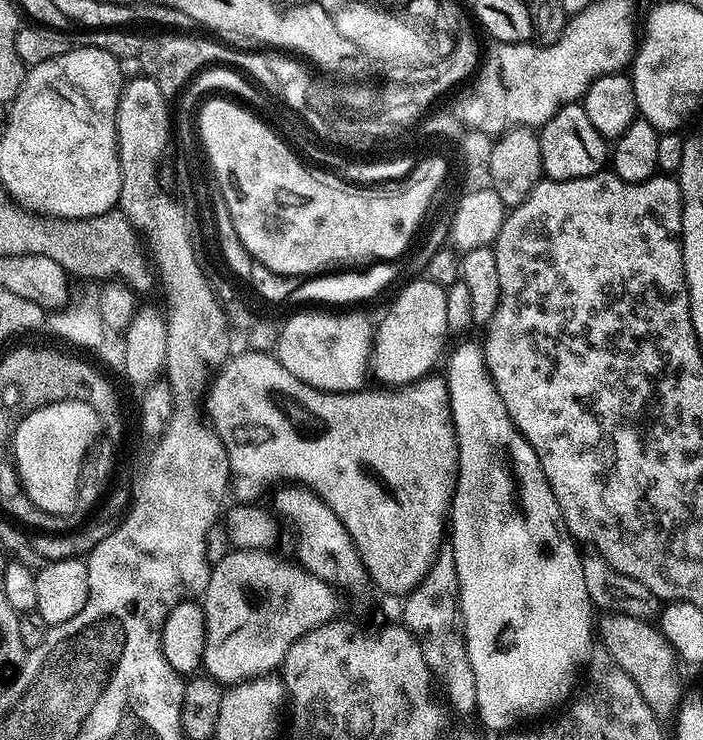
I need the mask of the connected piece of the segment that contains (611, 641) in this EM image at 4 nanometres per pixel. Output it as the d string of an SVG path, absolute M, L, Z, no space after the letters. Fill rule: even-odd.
M617 613L605 615L601 624L598 624L598 638L601 638L603 649L613 661L622 669L630 674L631 680L638 686L639 693L643 700L650 706L652 713L658 718L670 717L679 709L682 696L682 682L678 674L679 659L676 652L665 641L665 636L661 634L659 627L650 623L647 619L630 617Z

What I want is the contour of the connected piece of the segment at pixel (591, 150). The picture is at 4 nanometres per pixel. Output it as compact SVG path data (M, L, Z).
M583 103L567 104L539 129L540 149L544 176L549 180L573 180L586 178L605 171L610 160L610 144L598 130L594 130L590 118L586 118Z

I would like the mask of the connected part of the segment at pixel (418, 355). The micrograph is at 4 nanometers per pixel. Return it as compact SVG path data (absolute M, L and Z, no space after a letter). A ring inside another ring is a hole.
M429 278L412 280L396 296L388 313L375 325L372 342L370 372L384 386L399 386L421 380L445 355L444 339L450 335L448 327L449 293L443 284Z

